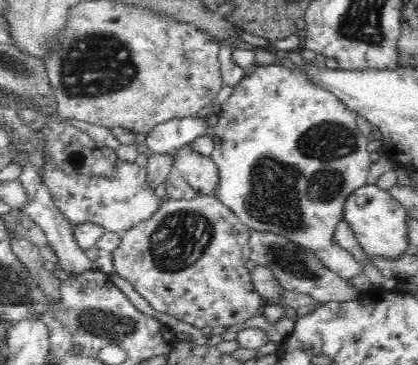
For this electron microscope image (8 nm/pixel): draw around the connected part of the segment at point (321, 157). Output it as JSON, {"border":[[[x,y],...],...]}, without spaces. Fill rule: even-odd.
{"border":[[[271,64],[258,66],[255,71],[246,72],[244,78],[235,87],[234,92],[215,112],[215,116],[218,121],[213,127],[211,136],[214,142],[212,161],[220,170],[219,201],[231,208],[241,218],[241,221],[244,221],[252,230],[279,235],[285,241],[295,244],[297,248],[313,252],[313,256],[321,263],[322,267],[337,273],[341,278],[353,279],[353,277],[360,275],[363,272],[362,266],[355,261],[353,253],[341,247],[334,240],[338,223],[344,218],[345,205],[353,193],[367,184],[367,176],[372,164],[368,151],[368,140],[358,129],[355,114],[332,91],[317,83],[312,77],[308,78],[308,73],[303,68]]]}

